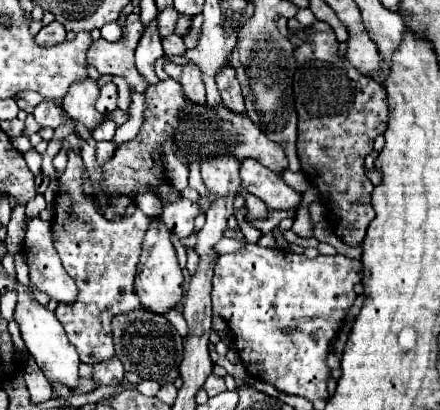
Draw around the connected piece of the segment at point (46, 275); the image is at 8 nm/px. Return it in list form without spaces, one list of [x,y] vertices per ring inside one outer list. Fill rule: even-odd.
[[[32,217],[28,221],[22,253],[24,253],[28,269],[30,269],[30,281],[38,291],[46,293],[50,299],[56,299],[58,303],[74,303],[76,301],[78,287],[76,287],[74,279],[62,267],[62,261],[60,261],[60,257],[54,249],[54,243],[52,243],[52,229],[50,229],[48,221],[42,221],[38,217]]]

